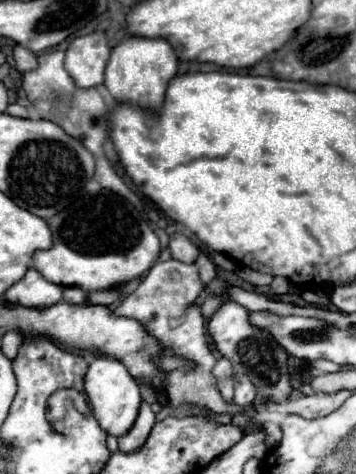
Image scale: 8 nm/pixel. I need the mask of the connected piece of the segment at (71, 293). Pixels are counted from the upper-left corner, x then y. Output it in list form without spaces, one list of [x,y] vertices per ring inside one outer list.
[[[69,286],[69,288],[63,288],[63,300],[69,302],[69,304],[83,304],[85,302],[85,290],[77,288],[77,286]]]

